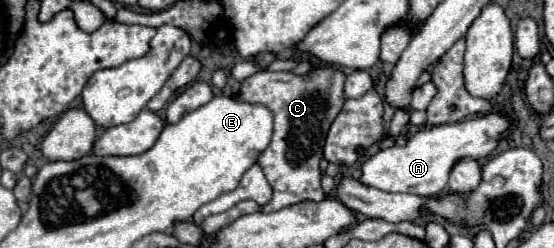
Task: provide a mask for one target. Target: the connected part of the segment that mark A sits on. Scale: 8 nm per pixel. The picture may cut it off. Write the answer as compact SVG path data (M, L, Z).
M489 113L477 119L467 119L459 123L433 125L417 131L407 139L405 145L393 145L379 149L375 155L367 157L361 165L361 183L393 193L415 193L415 195L437 195L447 189L449 171L455 165L455 159L471 157L485 159L489 157L501 135L509 129L509 119L499 113Z

